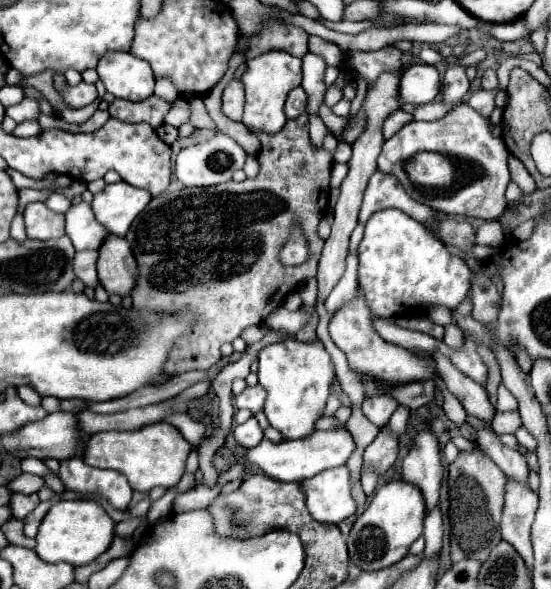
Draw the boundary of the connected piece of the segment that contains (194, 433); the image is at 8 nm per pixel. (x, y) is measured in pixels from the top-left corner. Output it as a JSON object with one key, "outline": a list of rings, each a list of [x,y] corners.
{"outline":[[[174,414],[174,416],[170,416],[166,422],[174,424],[174,426],[184,434],[184,438],[188,438],[188,442],[190,442],[192,446],[200,446],[200,442],[204,440],[206,424],[190,418],[188,414]]]}

